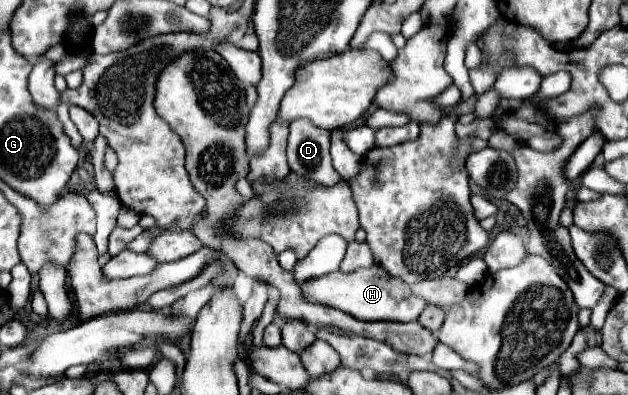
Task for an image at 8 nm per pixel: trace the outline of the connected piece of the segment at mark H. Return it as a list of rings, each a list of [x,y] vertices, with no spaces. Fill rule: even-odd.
[[[373,264],[371,268],[359,268],[355,272],[331,272],[319,278],[311,278],[303,282],[303,296],[311,300],[311,304],[331,306],[335,310],[343,310],[359,320],[391,320],[391,322],[415,322],[421,310],[427,306],[421,298],[413,296],[409,284],[391,276],[385,268]]]

